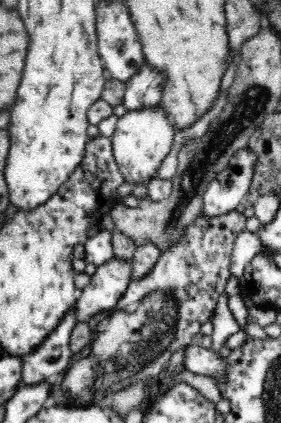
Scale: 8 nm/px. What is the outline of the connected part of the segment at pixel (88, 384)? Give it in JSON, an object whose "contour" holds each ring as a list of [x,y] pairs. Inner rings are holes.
{"contour":[[[231,210],[216,216],[203,214],[203,211],[199,212],[193,218],[193,221],[187,224],[187,227],[183,227],[183,237],[181,237],[179,241],[171,243],[167,249],[161,250],[162,255],[159,257],[159,260],[157,260],[157,263],[151,267],[151,271],[149,271],[147,275],[143,275],[143,278],[134,279],[129,283],[125,294],[115,303],[113,309],[100,311],[89,317],[87,326],[91,329],[93,339],[86,349],[81,349],[81,351],[73,357],[69,367],[66,369],[65,379],[62,384],[64,389],[66,389],[65,395],[73,401],[73,406],[88,406],[89,404],[101,404],[101,406],[104,406],[105,404],[109,404],[110,398],[115,395],[117,391],[121,391],[121,389],[125,389],[125,387],[129,387],[129,385],[135,385],[135,383],[147,382],[154,377],[157,379],[164,373],[165,368],[169,365],[171,357],[175,355],[175,352],[193,343],[195,335],[200,333],[201,325],[206,321],[211,321],[216,311],[217,303],[226,288],[226,282],[231,277],[230,268],[234,242],[236,241],[237,235],[243,231],[246,231],[245,217],[236,210]]]}

